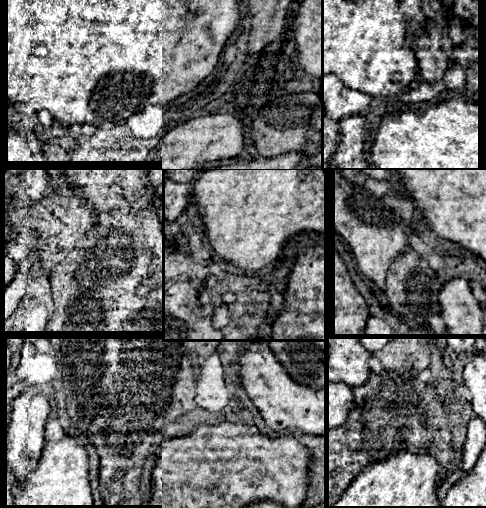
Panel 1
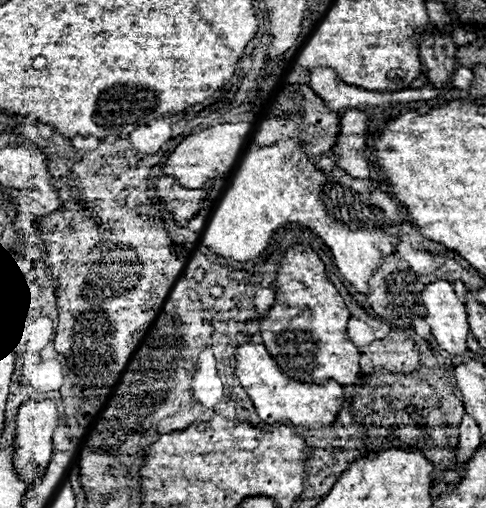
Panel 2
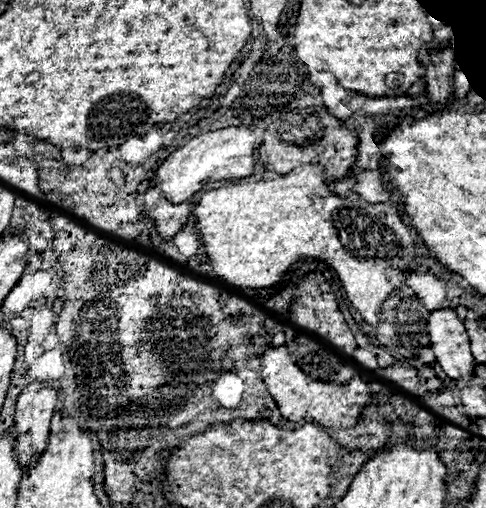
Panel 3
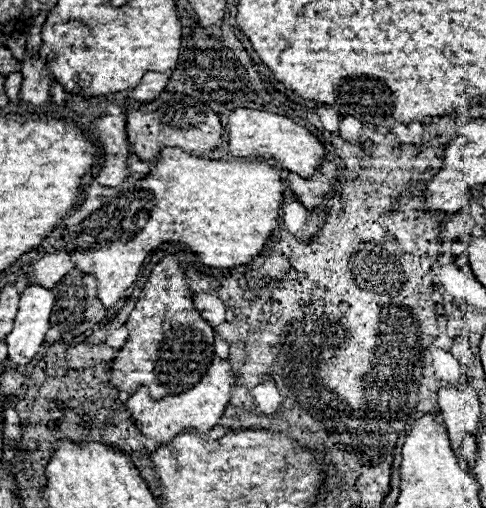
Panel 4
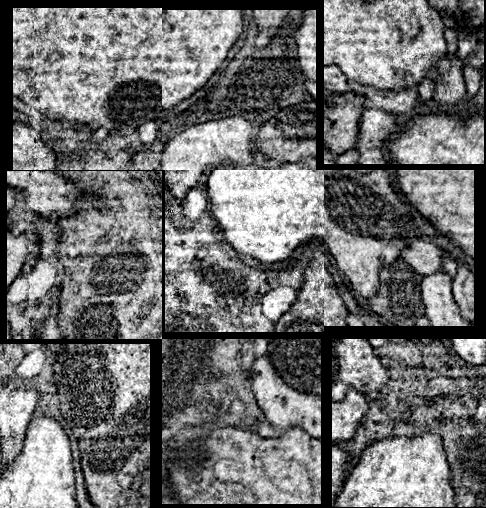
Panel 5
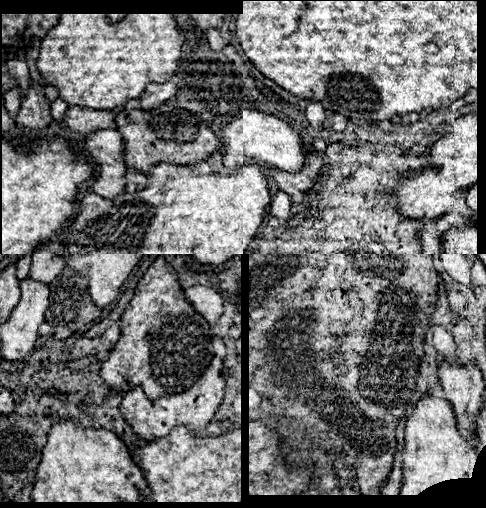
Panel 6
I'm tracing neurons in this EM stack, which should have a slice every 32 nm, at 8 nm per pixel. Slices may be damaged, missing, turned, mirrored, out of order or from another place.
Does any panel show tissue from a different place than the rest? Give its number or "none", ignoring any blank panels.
none

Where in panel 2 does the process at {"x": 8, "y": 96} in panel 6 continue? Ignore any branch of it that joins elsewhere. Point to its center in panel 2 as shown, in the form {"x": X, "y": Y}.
{"x": 461, "y": 77}

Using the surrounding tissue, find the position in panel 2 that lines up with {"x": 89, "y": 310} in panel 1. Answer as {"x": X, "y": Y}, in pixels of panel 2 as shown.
{"x": 93, "y": 325}

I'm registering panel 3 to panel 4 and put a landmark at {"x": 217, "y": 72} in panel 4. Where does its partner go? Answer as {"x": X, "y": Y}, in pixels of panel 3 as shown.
{"x": 270, "y": 85}

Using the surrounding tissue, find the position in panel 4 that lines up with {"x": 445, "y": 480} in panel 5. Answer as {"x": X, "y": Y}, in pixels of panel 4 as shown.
{"x": 47, "y": 482}

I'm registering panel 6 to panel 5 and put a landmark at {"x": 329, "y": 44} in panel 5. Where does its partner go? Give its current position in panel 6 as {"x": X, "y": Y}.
{"x": 156, "y": 63}

